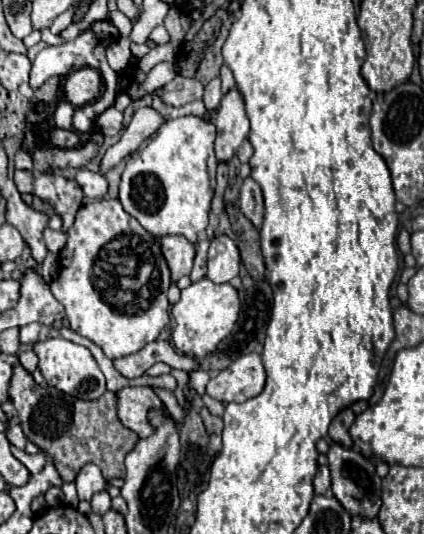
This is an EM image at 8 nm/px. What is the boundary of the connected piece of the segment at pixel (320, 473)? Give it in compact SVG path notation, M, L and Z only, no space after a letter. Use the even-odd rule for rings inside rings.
M319 466L315 478L313 478L313 488L315 494L325 494L331 488L331 478L329 478L329 468L327 466Z

